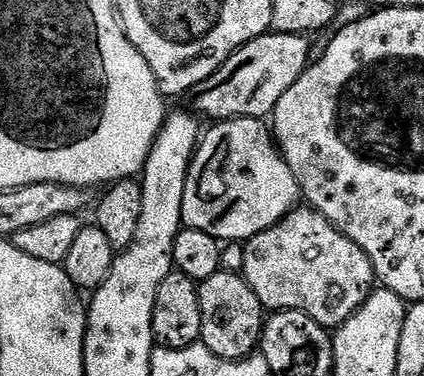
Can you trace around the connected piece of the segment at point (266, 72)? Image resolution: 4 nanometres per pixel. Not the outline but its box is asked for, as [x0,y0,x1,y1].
[187,31,310,122]

